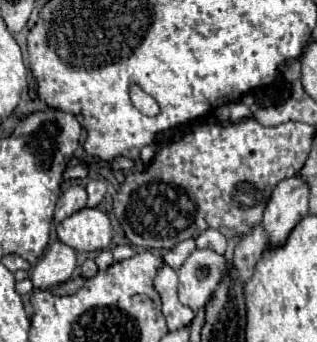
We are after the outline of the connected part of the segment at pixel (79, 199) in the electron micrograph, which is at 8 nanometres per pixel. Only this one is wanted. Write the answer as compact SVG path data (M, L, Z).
M69 186L57 200L55 206L55 222L61 222L63 218L87 208L87 192L83 186Z

